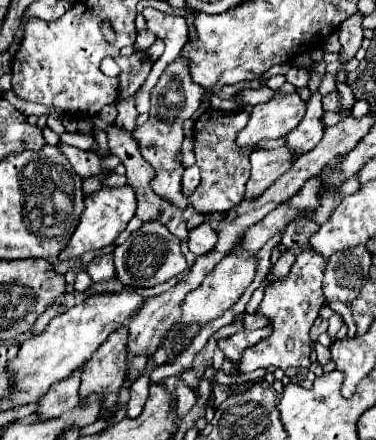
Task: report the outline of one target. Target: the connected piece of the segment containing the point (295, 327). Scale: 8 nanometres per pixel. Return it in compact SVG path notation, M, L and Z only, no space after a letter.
M305 248L303 252L299 252L291 272L285 278L275 280L265 290L265 298L259 304L257 314L269 318L269 322L273 326L273 334L243 352L243 358L239 362L241 372L247 374L257 368L269 368L269 366L281 368L281 370L309 368L309 364L311 364L309 362L309 354L311 354L309 330L311 330L315 318L319 316L319 308L325 304L325 296L321 292L325 264L327 264L327 260L323 256L319 256L319 252Z

